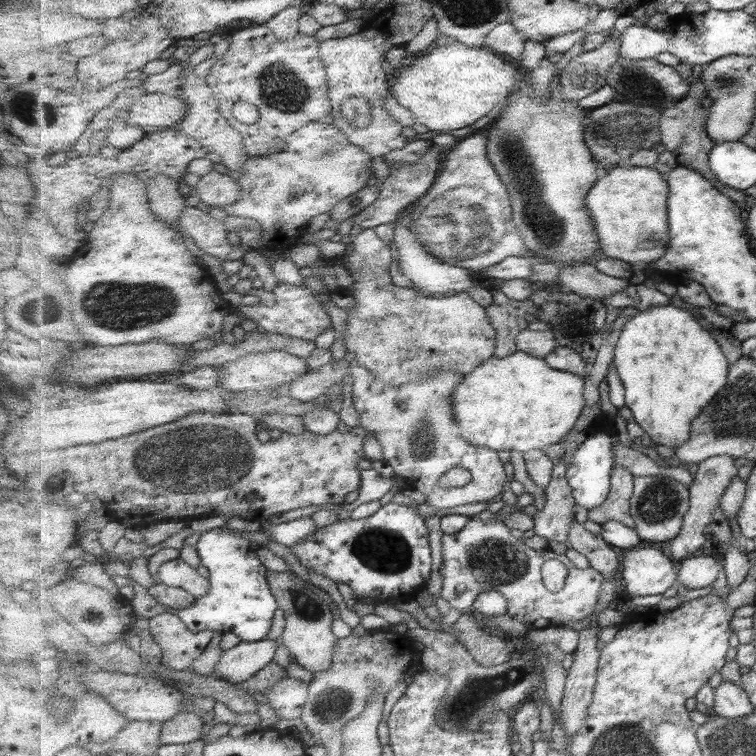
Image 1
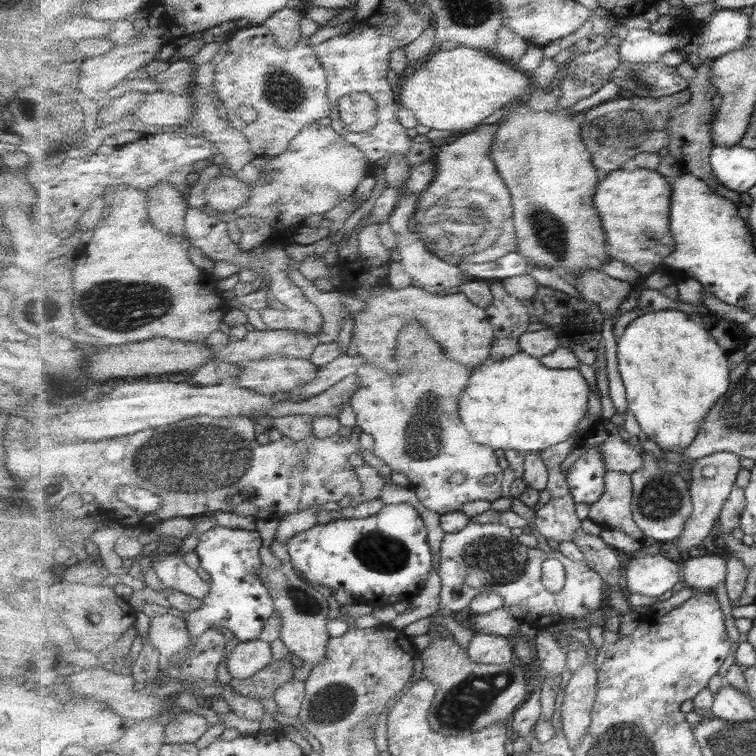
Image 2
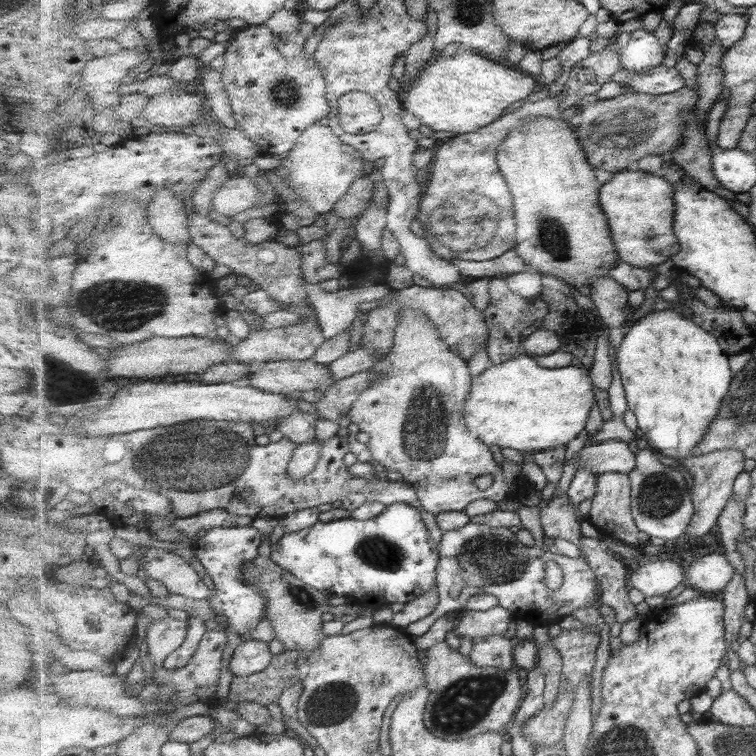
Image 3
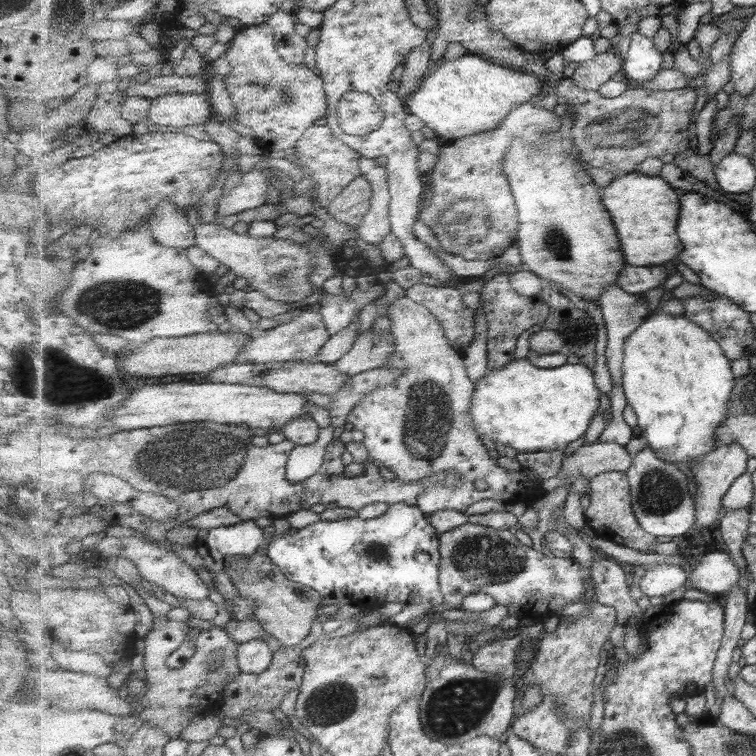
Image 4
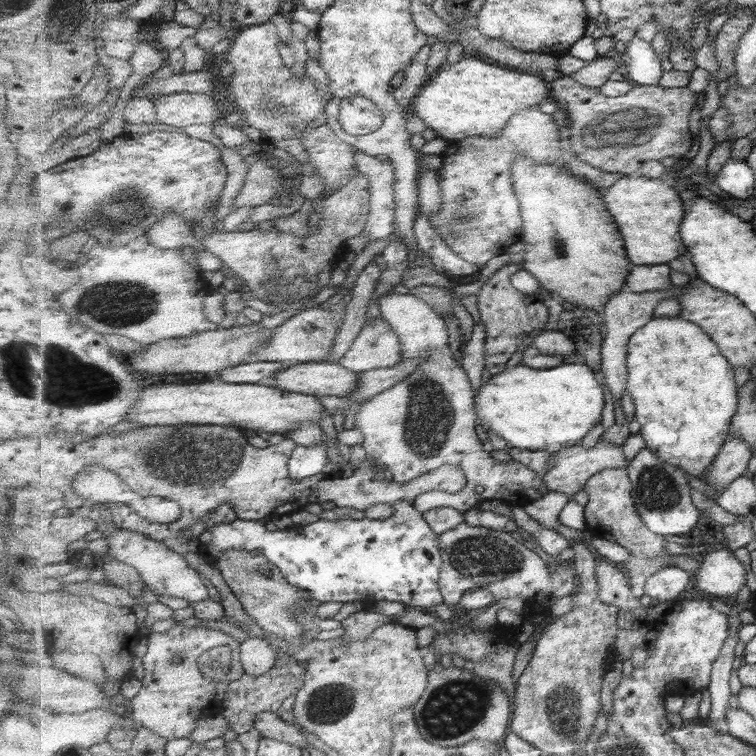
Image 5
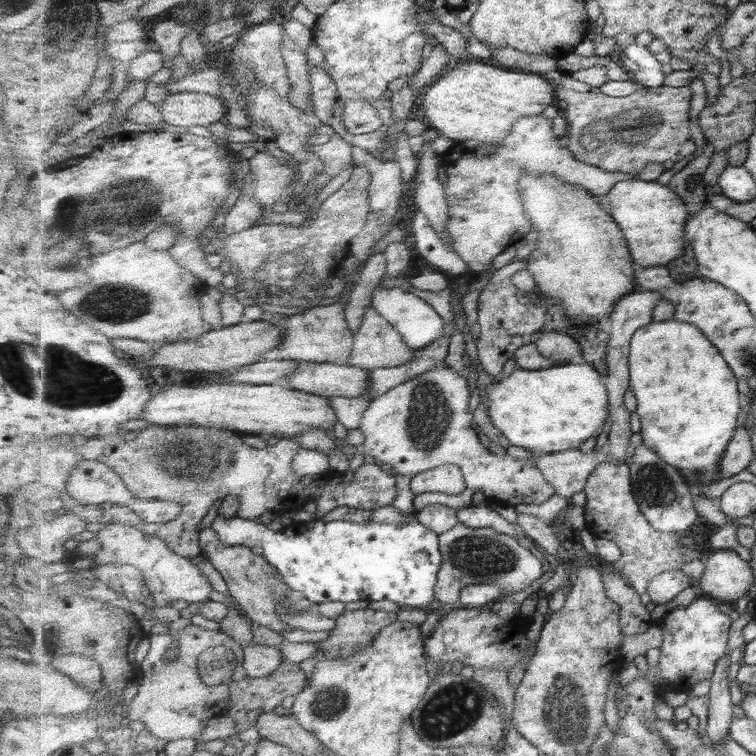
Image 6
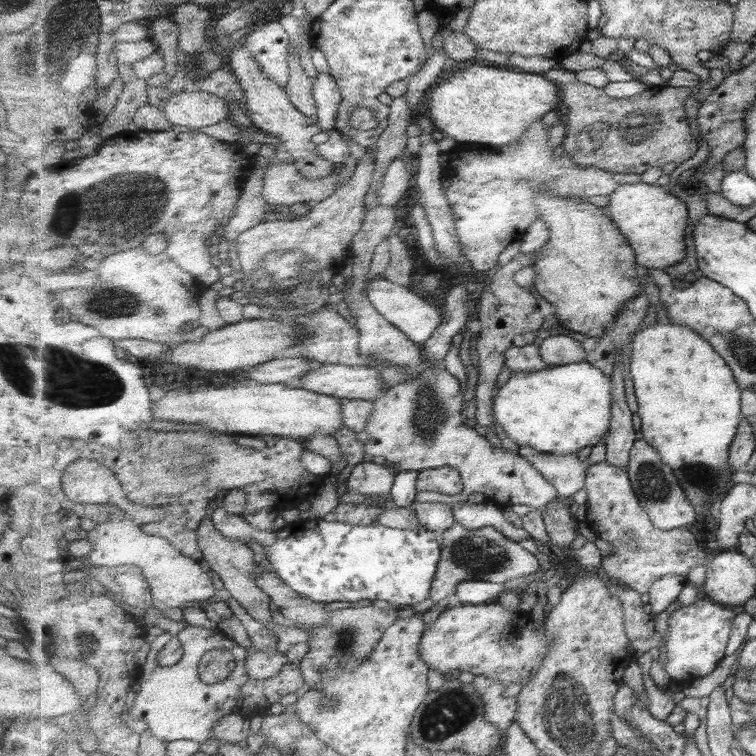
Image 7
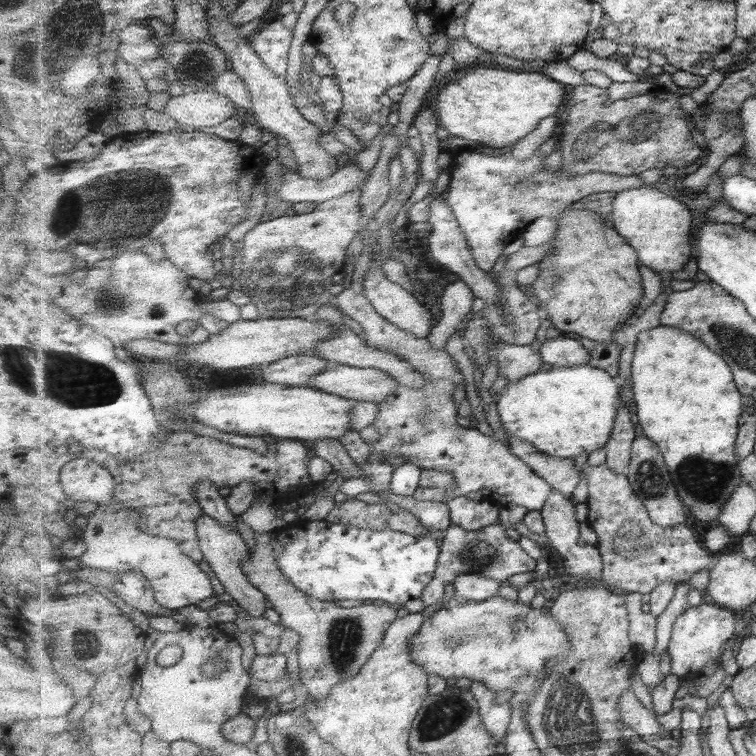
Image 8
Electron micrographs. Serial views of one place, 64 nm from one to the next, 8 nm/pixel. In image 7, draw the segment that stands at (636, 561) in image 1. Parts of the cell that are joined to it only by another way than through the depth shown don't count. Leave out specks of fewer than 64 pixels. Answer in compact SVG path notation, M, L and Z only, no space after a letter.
M669 574L655 581L648 592L652 613L658 615L670 608L677 601L677 596L681 594L686 584L688 584L687 577L677 574Z

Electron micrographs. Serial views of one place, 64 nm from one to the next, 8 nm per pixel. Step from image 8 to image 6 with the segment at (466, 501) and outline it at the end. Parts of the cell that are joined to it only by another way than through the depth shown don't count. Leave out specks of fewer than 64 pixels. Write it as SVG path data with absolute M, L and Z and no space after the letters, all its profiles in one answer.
M471 505L469 508L459 508L457 509L457 516L459 517L459 522L474 529L493 528L497 532L508 534L515 538L518 536L527 536L527 532L525 532L524 528L518 522L513 523L513 521L503 518L499 512L491 510L491 507L486 505Z

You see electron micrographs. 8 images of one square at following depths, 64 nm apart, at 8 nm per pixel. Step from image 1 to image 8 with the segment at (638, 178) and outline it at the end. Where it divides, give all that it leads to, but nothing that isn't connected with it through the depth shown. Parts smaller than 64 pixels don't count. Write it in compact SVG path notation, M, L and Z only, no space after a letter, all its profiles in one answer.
M649 186L617 193L617 197L613 199L613 211L611 211L609 222L637 250L640 262L643 265L648 266L655 272L668 275L673 270L674 272L683 270L685 264L689 262L689 258L691 257L691 237L689 237L691 220L693 220L693 214L691 214L689 206L683 203L683 196L679 196L679 194L672 191L655 189L655 187L652 188Z

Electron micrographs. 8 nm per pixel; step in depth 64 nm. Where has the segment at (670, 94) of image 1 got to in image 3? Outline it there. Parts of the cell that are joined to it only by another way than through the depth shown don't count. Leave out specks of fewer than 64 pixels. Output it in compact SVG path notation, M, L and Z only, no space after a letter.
M659 65L645 73L633 73L622 67L615 73L613 81L623 84L628 90L643 94L671 94L687 86L684 75L677 67Z

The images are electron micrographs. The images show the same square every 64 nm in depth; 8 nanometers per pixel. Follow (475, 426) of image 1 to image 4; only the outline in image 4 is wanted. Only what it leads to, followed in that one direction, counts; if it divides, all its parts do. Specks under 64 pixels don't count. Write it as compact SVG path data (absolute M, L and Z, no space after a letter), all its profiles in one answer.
M527 357L514 360L498 370L486 371L476 383L472 399L473 422L479 435L504 444L514 452L543 452L563 449L568 452L581 443L593 417L599 410L600 388L596 384L593 369L583 364L565 364L565 366L540 368L534 366Z

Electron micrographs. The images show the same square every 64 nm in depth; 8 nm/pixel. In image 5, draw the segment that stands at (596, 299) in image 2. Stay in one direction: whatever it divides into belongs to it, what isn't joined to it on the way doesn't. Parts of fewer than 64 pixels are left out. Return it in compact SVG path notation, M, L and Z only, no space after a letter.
M625 288L621 289L621 292L613 294L613 297L609 297L609 304L605 305L604 320L603 322L607 326L608 333L606 338L602 341L602 373L605 376L605 384L612 389L614 395L613 401L616 403L627 389L627 376L628 367L626 364L628 345L631 338L650 322L657 303L661 300L674 298L680 294L678 290L657 290L649 291L645 293L631 292L631 290Z

